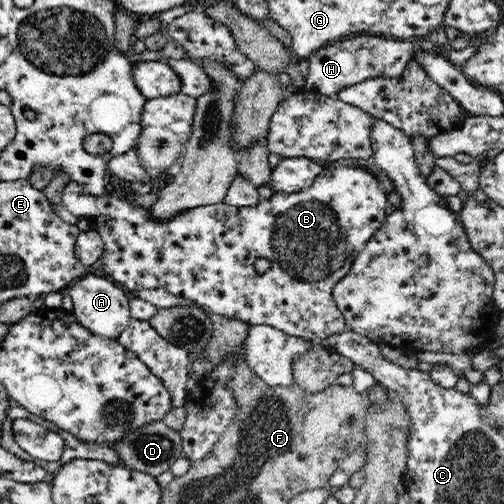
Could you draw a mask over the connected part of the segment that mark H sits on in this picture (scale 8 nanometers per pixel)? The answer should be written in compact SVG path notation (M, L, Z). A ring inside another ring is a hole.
M356 34L330 46L314 51L307 59L309 73L304 77L305 87L317 94L335 97L346 87L364 82L370 78L394 78L404 73L406 64L413 59L412 42L382 38L372 34Z

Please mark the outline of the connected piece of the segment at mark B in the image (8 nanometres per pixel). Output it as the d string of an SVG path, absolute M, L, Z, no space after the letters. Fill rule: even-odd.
M325 167L323 172L313 181L309 188L302 189L296 193L276 193L268 199L261 199L256 206L246 208L238 208L229 206L225 203L212 204L210 206L202 206L198 208L190 208L184 210L184 214L170 218L168 222L157 222L151 218L151 210L149 208L138 207L132 201L122 200L120 196L113 196L113 192L107 192L102 199L94 199L89 197L82 187L72 181L68 184L62 196L62 206L76 216L76 219L91 218L93 230L100 234L105 245L105 252L102 256L102 270L106 272L107 277L114 283L122 284L128 290L146 290L152 288L164 288L174 294L174 296L188 299L198 306L208 307L213 314L234 318L235 320L243 321L249 326L266 325L274 327L287 335L300 337L308 341L320 339L326 340L329 336L338 335L342 331L350 331L351 327L348 321L344 319L342 312L337 308L337 305L332 298L333 285L336 284L341 277L349 272L355 256L365 248L365 245L375 237L380 227L387 221L386 207L388 196L382 190L376 176L366 169L360 167L344 167L340 168ZM264 259L269 261L269 269L260 273L255 268L255 263Z

